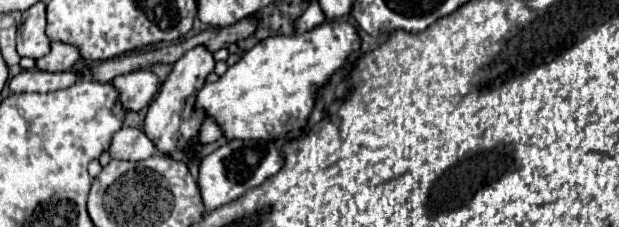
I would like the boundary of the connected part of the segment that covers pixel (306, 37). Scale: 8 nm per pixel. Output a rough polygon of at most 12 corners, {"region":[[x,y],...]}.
{"region":[[350,22],[272,36],[196,106],[228,140],[302,136],[360,50]]}

